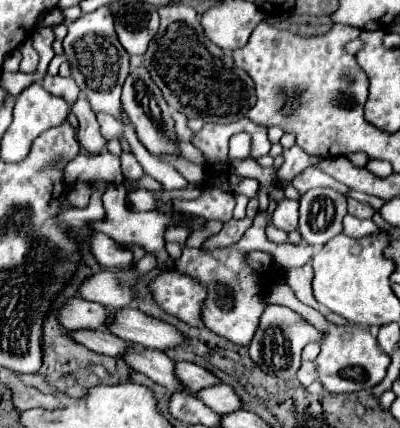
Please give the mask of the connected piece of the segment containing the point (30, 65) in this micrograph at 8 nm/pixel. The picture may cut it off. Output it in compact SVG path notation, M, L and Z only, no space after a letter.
M25 40L25 42L19 46L19 50L21 50L21 54L23 54L23 60L21 60L21 72L25 72L25 74L37 72L39 56L37 56L37 52L33 50L31 40Z

